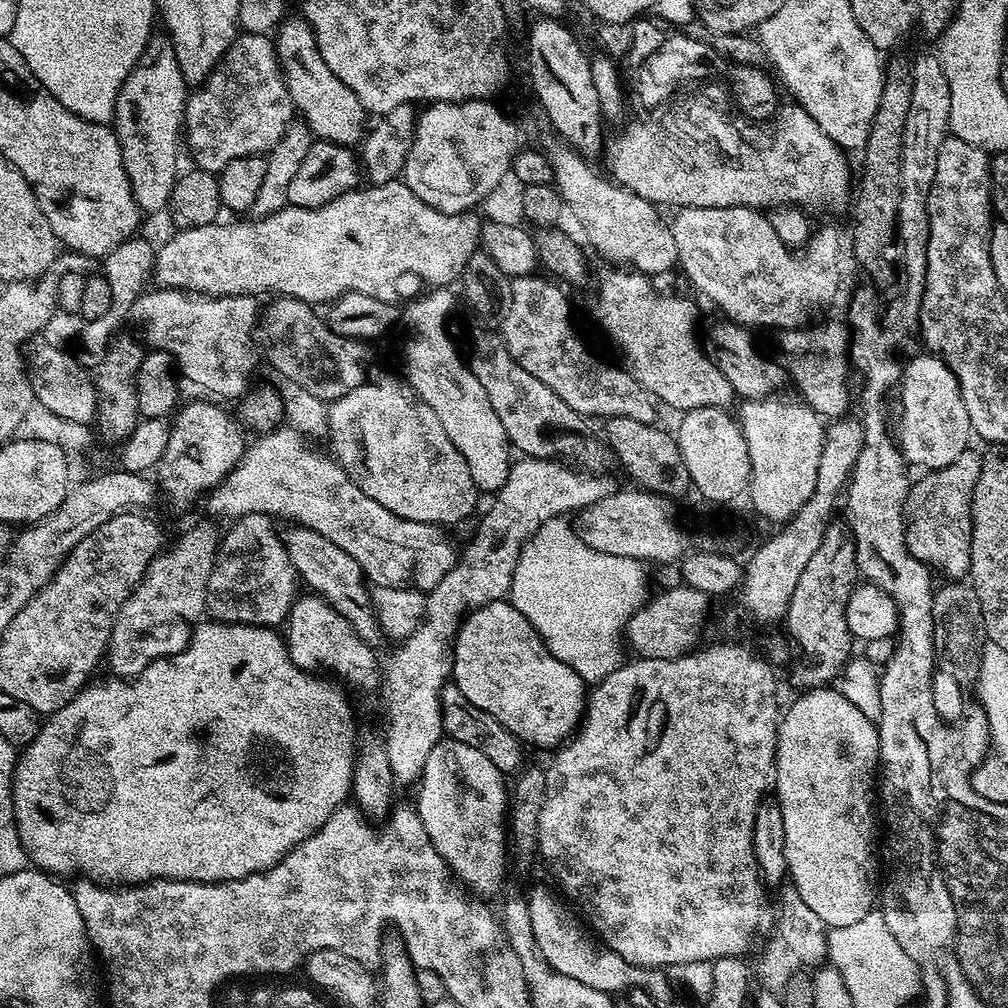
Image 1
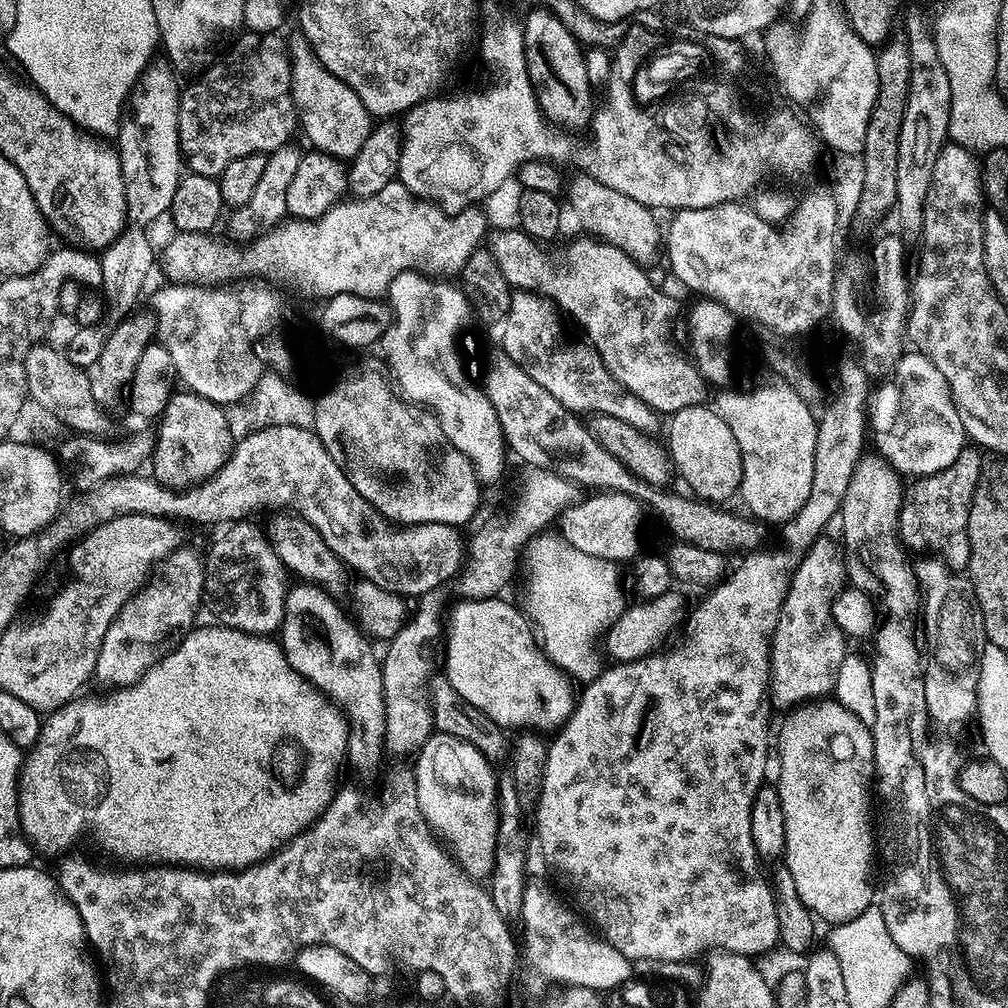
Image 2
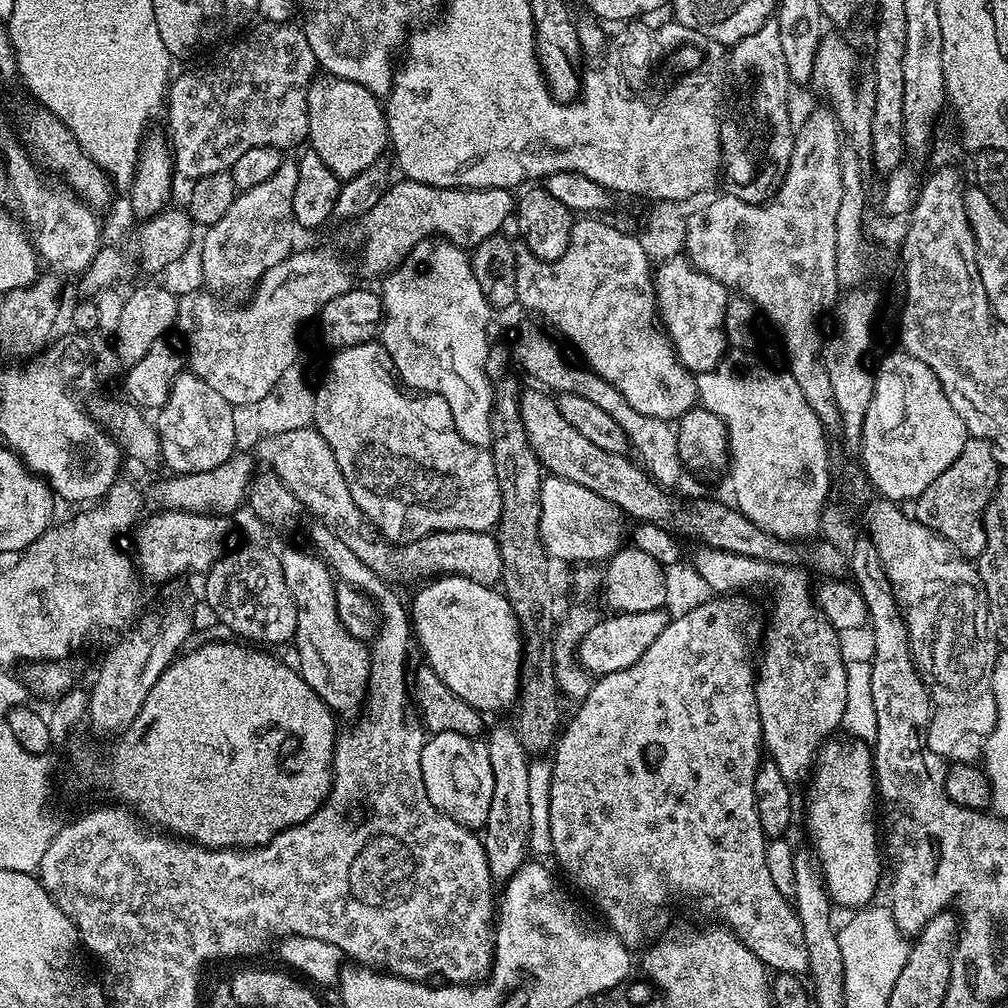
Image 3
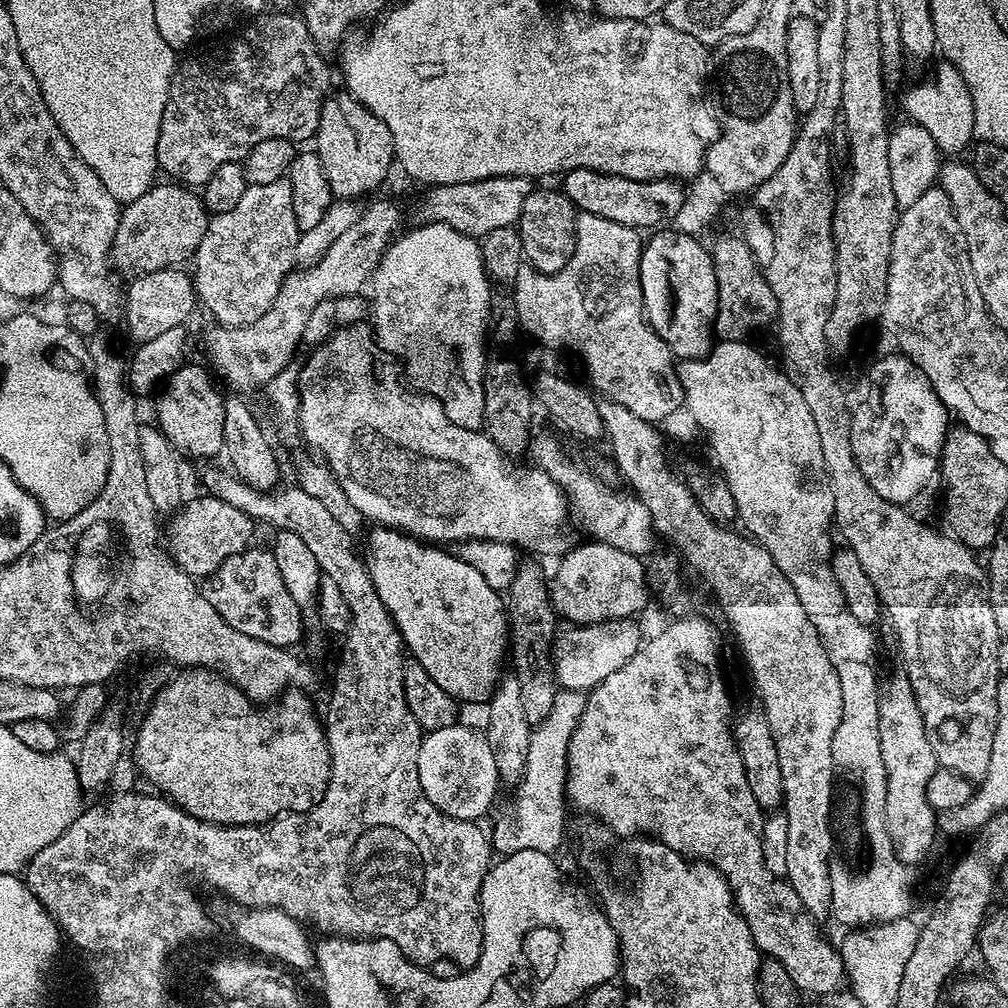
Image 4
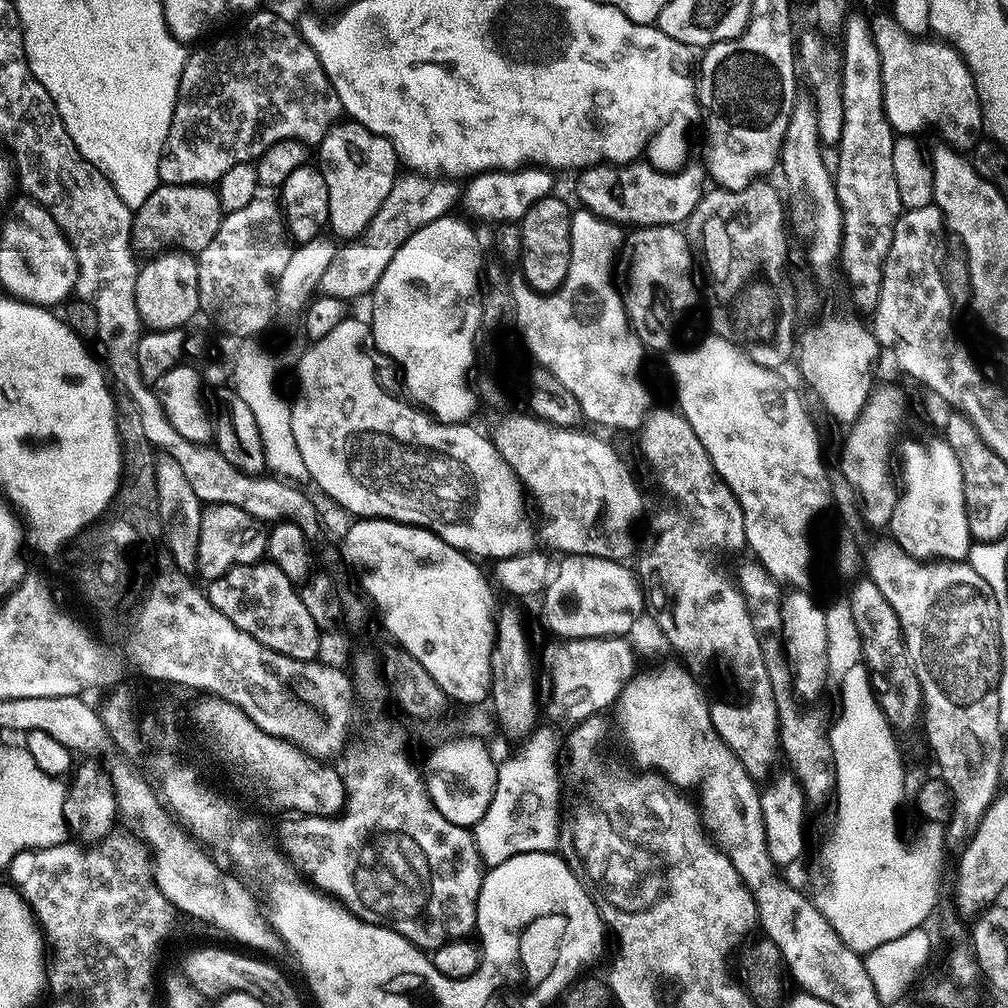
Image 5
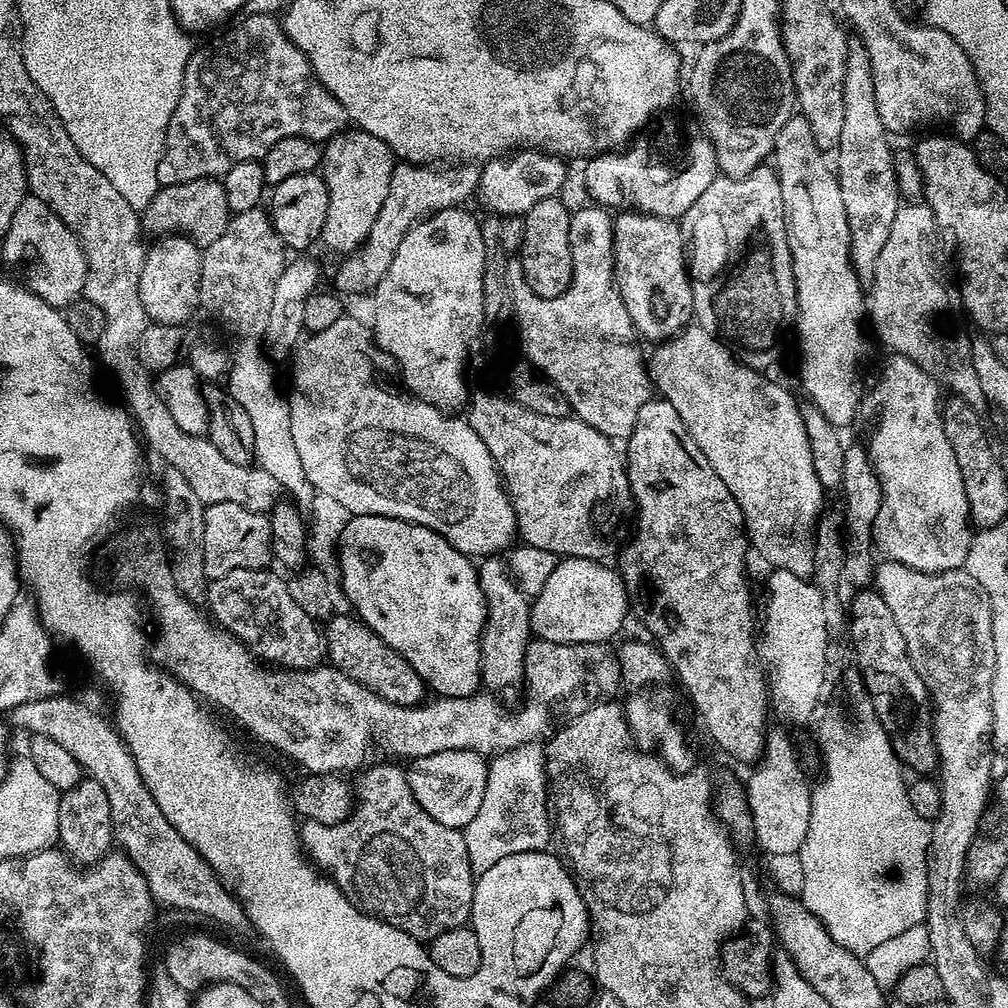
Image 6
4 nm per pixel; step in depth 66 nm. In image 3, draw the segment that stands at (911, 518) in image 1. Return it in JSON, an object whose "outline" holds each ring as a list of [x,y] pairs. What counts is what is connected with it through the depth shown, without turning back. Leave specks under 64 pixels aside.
{"outline":[[[969,438],[958,458],[914,500],[914,519],[949,540],[951,544],[963,546],[972,544],[975,540],[977,543],[978,517],[983,514],[996,493],[1001,475],[1002,469],[996,463],[992,445],[987,440]]]}

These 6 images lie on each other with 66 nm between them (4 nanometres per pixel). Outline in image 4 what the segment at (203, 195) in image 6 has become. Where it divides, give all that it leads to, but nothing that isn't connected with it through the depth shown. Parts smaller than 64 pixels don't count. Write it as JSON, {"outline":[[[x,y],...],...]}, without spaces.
{"outline":[[[179,182],[164,183],[168,184],[157,183],[149,188],[146,194],[142,194],[142,198],[123,205],[118,230],[114,234],[112,243],[110,264],[121,277],[125,276],[125,281],[137,280],[142,274],[154,274],[154,270],[184,266],[187,260],[189,263],[195,257],[198,246],[202,242],[202,234],[206,234],[208,229],[210,213],[205,208],[203,199],[197,193],[195,196],[192,193],[195,191],[191,187]]]}

